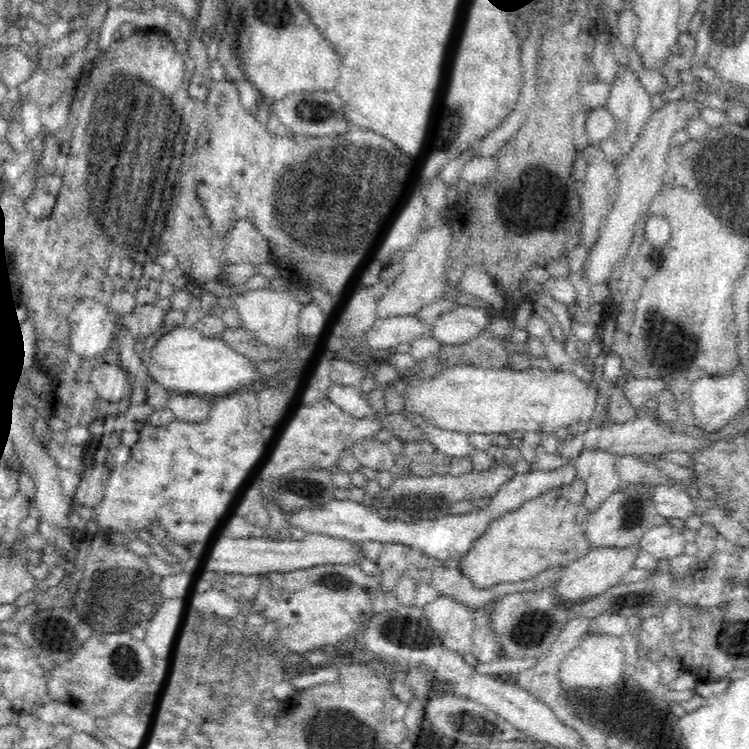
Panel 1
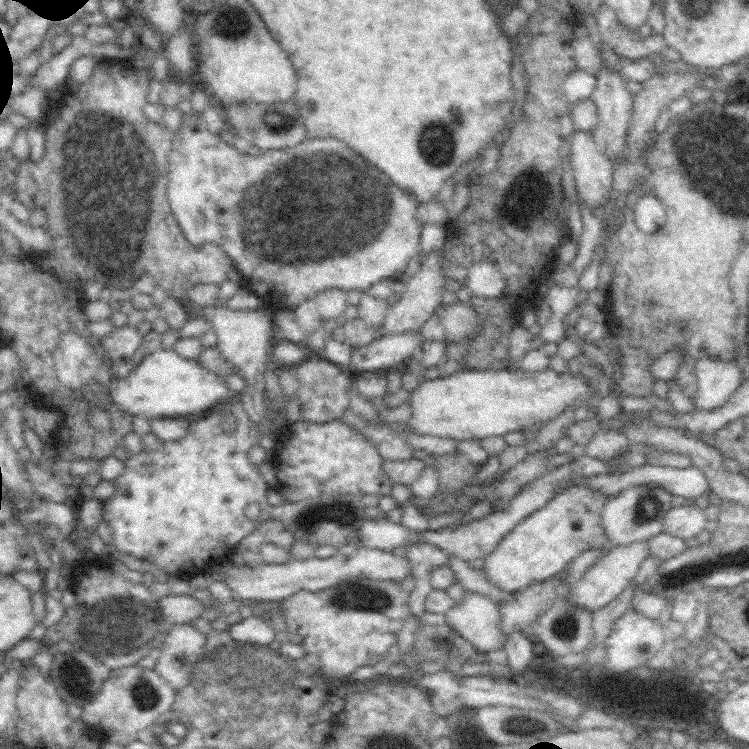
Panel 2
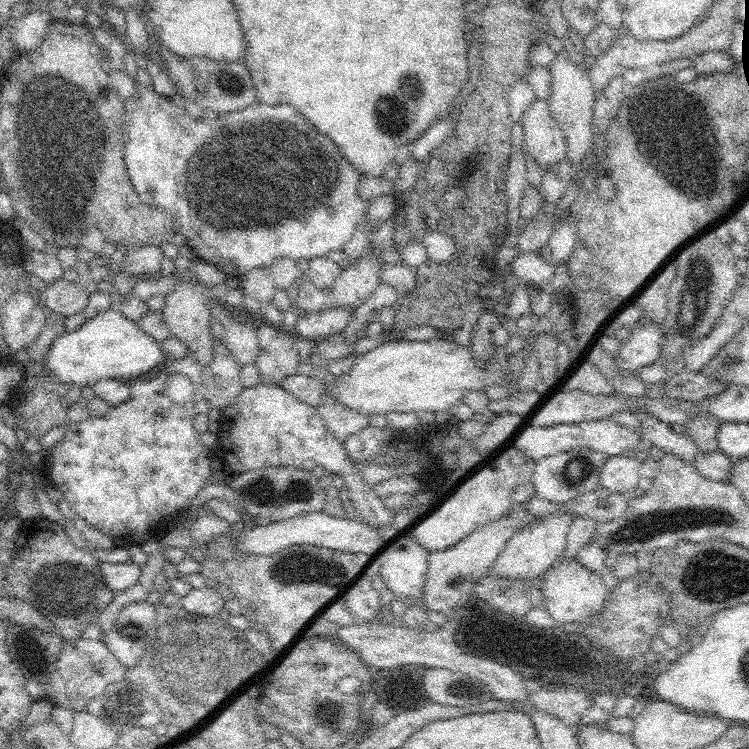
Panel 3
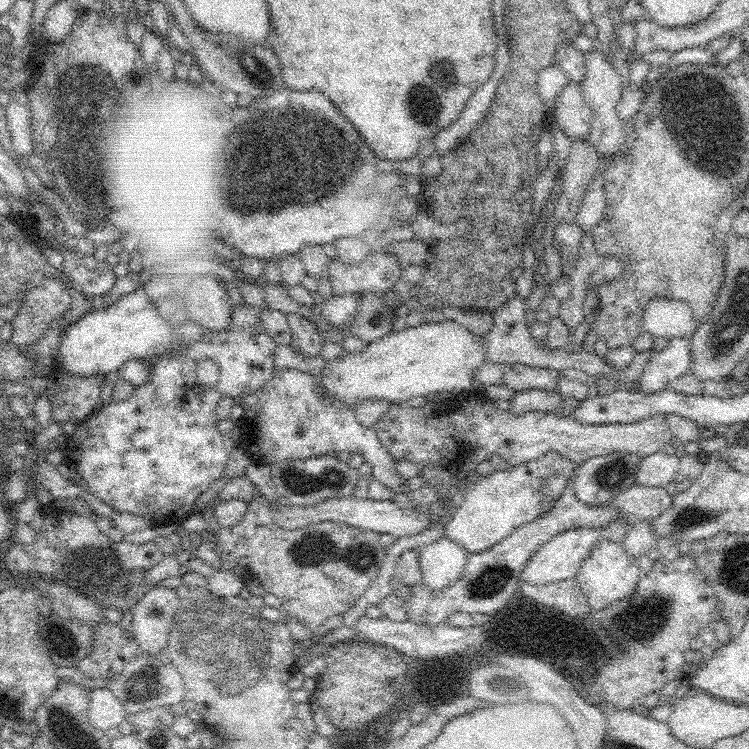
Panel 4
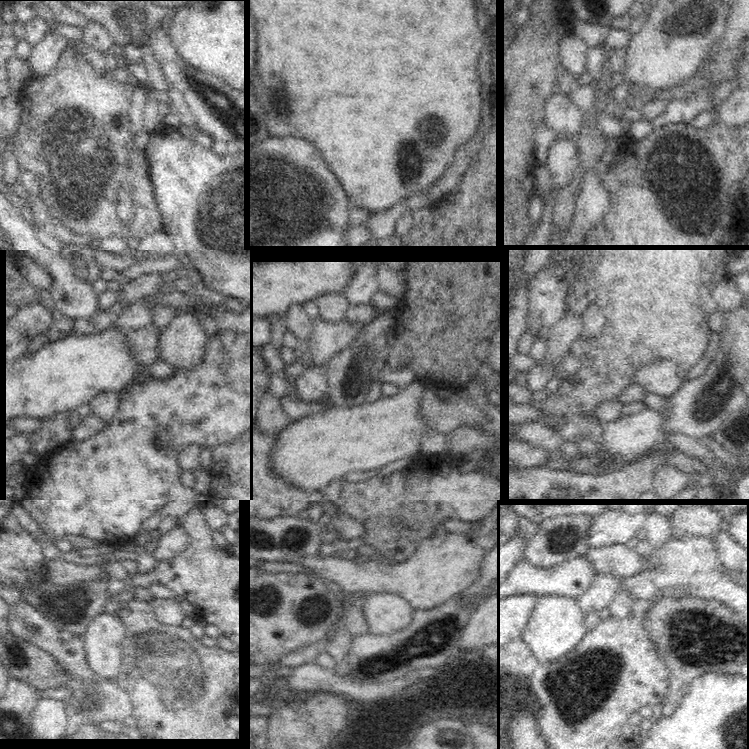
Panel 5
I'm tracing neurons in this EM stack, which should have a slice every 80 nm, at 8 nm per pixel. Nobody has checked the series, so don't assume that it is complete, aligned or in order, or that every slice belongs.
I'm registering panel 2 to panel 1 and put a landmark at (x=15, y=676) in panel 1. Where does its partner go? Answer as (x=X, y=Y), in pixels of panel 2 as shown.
(x=38, y=720)

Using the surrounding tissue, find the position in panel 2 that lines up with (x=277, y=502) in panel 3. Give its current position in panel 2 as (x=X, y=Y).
(x=325, y=532)

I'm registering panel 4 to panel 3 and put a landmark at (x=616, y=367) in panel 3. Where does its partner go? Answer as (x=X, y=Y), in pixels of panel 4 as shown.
(x=662, y=370)

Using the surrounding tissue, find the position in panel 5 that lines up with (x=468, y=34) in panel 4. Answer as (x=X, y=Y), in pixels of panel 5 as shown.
(x=461, y=90)

